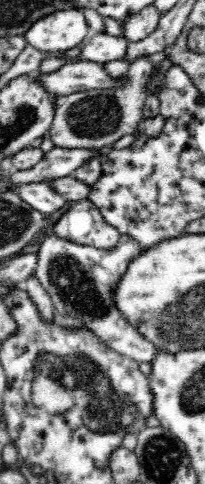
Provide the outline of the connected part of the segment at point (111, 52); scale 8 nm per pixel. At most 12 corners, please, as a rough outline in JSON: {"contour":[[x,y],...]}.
{"contour":[[91,32],[80,60],[122,61],[129,41]]}

